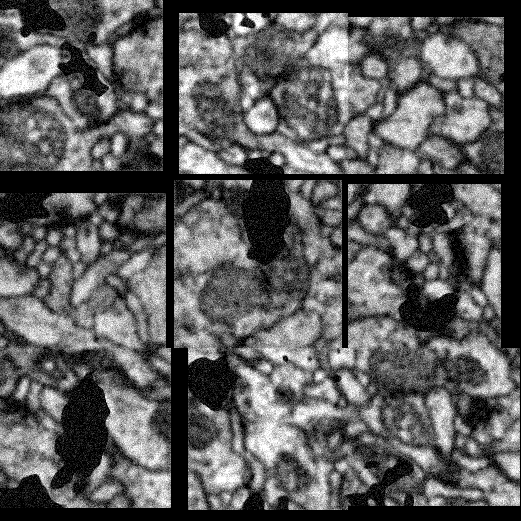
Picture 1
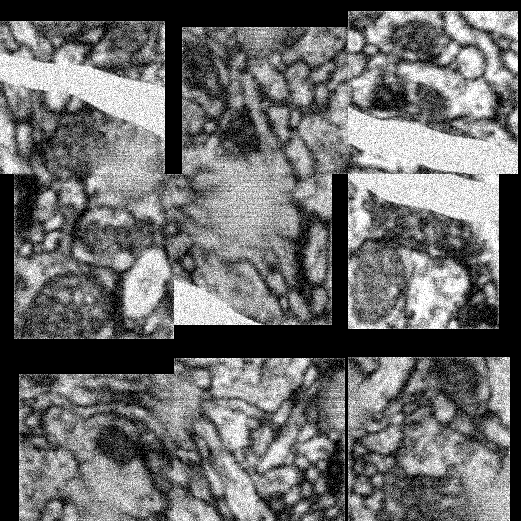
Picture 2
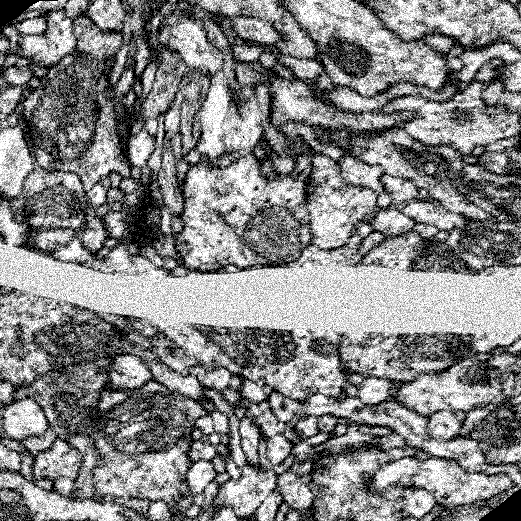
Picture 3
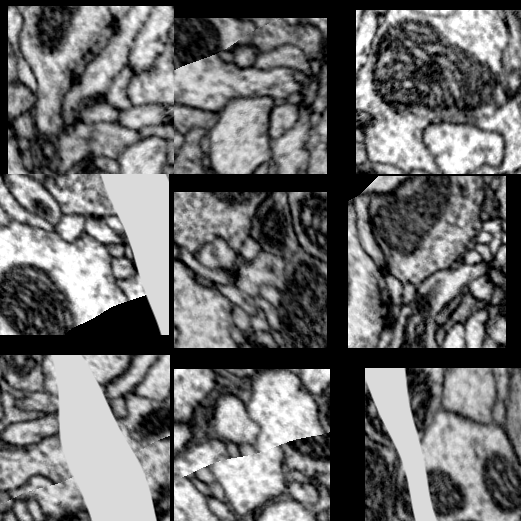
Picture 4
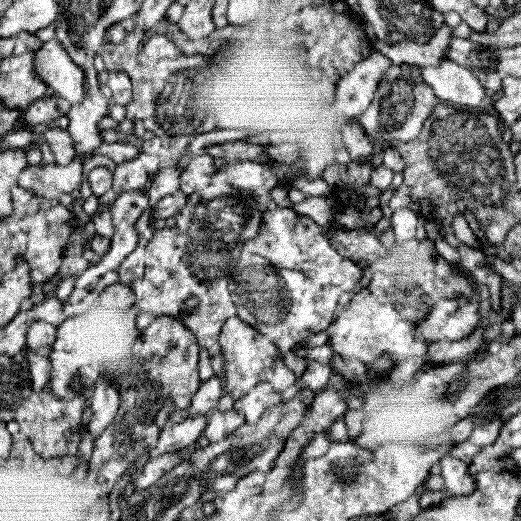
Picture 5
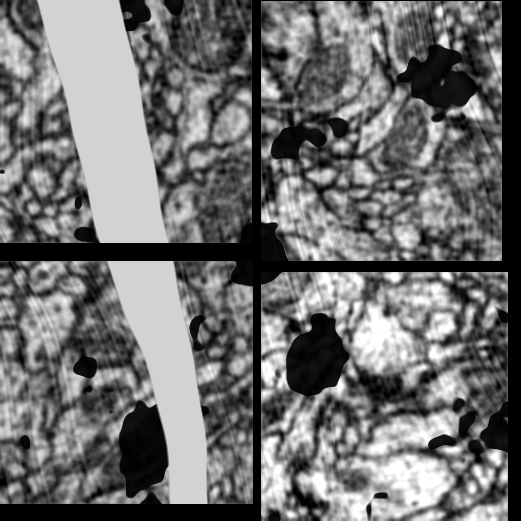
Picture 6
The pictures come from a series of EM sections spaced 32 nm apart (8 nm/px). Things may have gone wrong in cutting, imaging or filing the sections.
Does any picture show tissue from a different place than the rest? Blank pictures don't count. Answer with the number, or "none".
4

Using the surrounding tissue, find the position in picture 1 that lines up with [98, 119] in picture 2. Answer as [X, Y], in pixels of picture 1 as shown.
[228, 84]

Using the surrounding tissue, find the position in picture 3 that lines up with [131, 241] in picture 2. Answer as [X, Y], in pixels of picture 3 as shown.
[29, 202]

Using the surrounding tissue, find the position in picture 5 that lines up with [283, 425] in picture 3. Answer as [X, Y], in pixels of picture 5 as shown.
[117, 197]

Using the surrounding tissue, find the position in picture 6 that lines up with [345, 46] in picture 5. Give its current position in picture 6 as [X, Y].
[371, 96]

